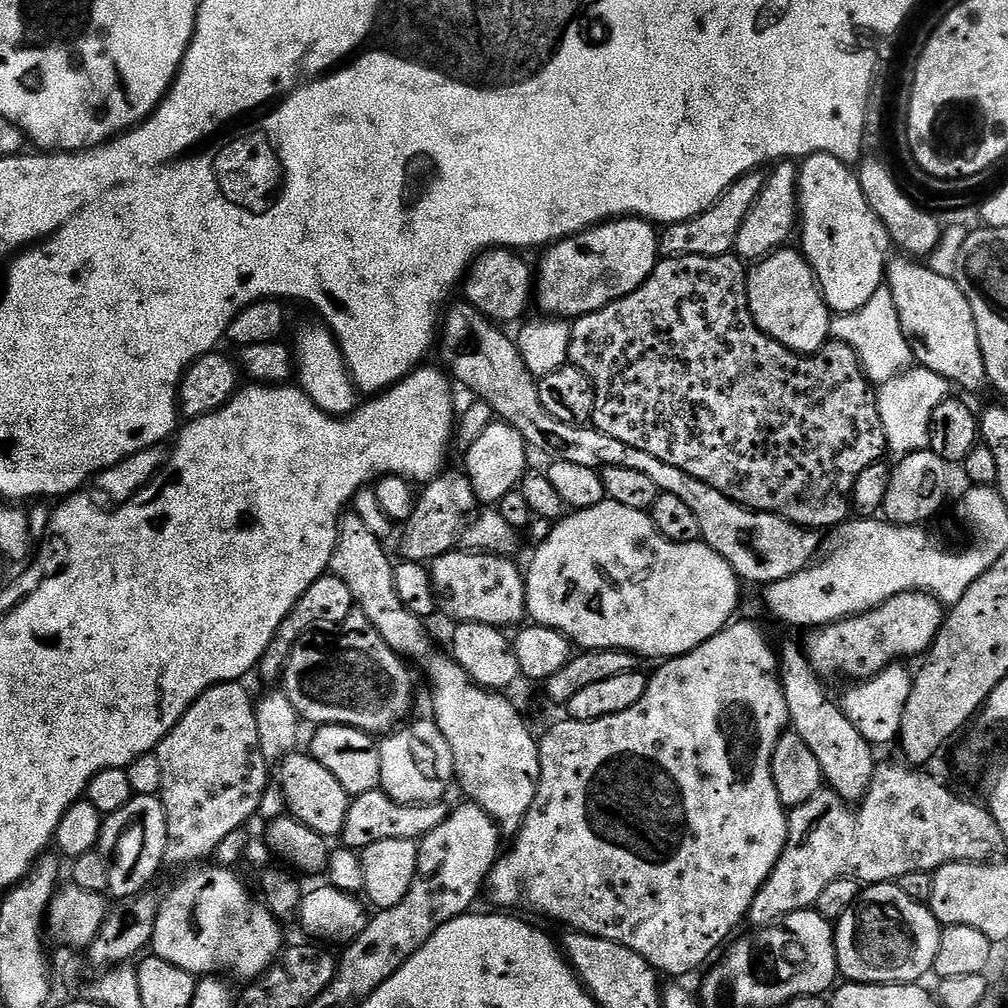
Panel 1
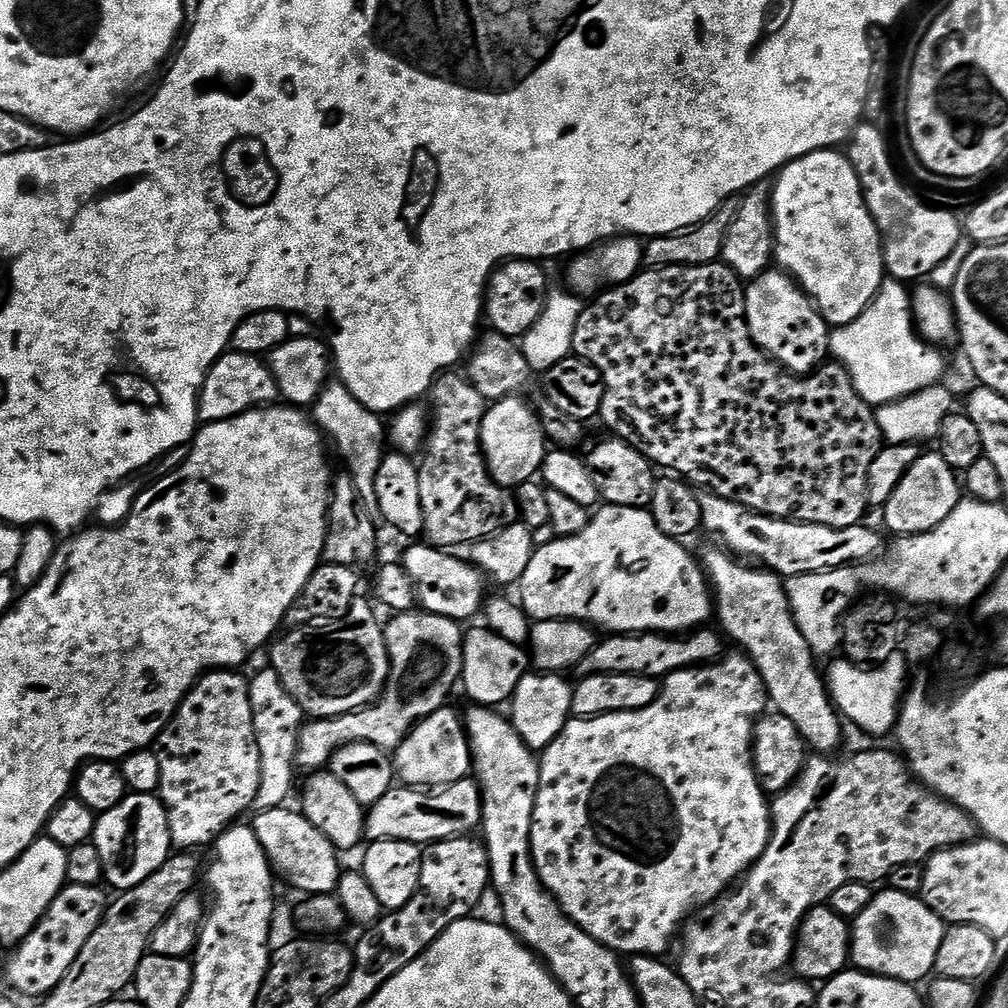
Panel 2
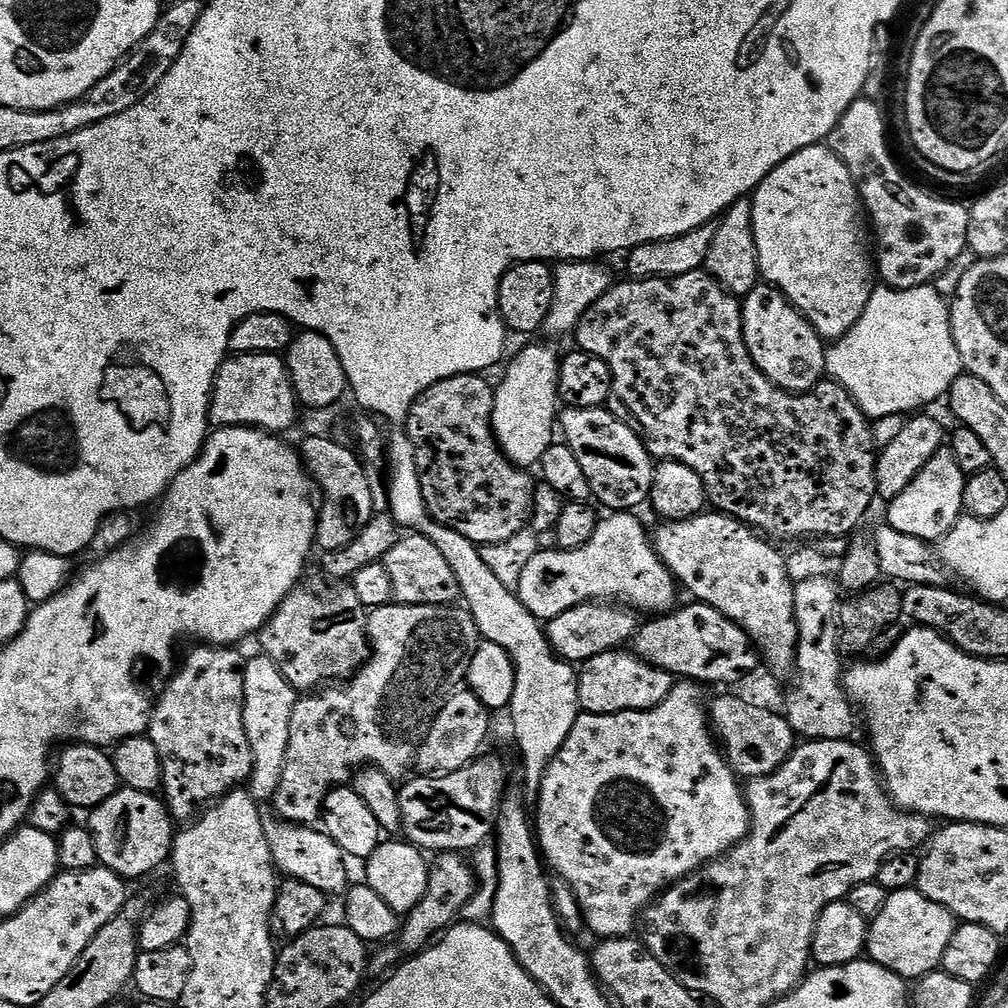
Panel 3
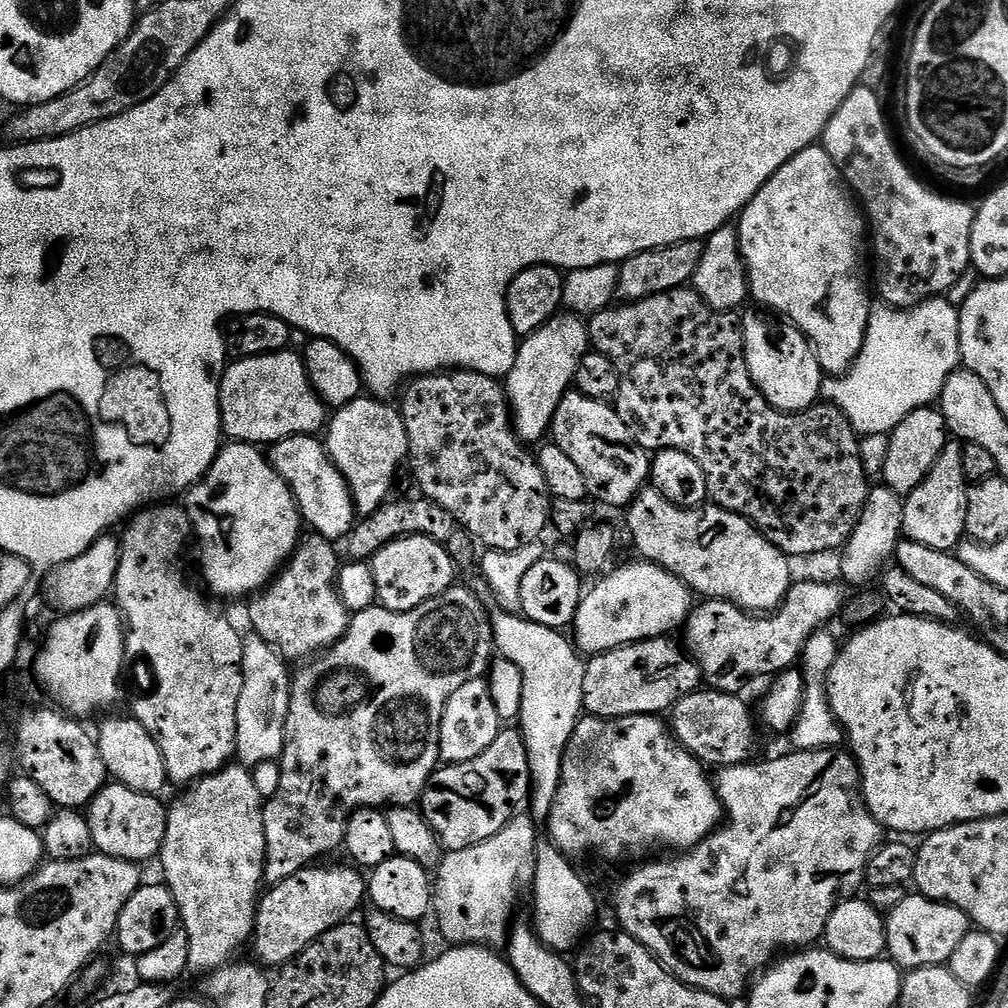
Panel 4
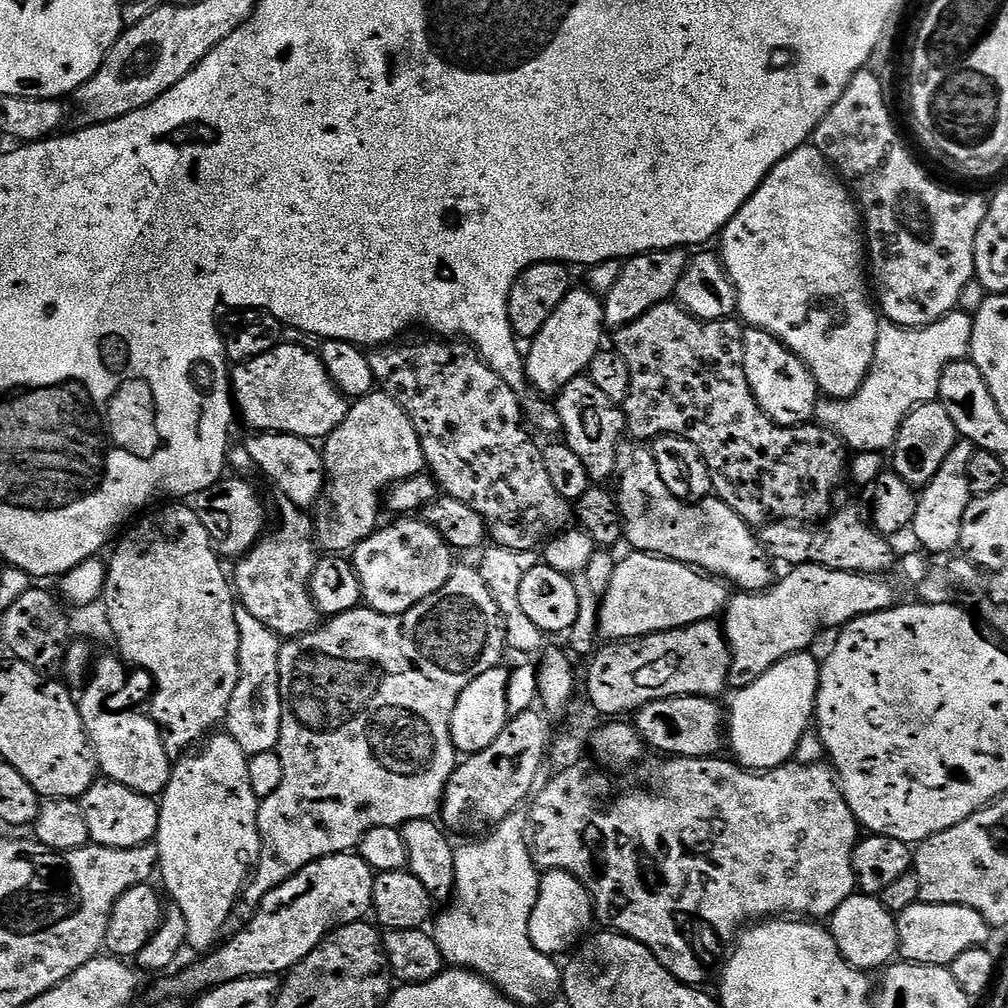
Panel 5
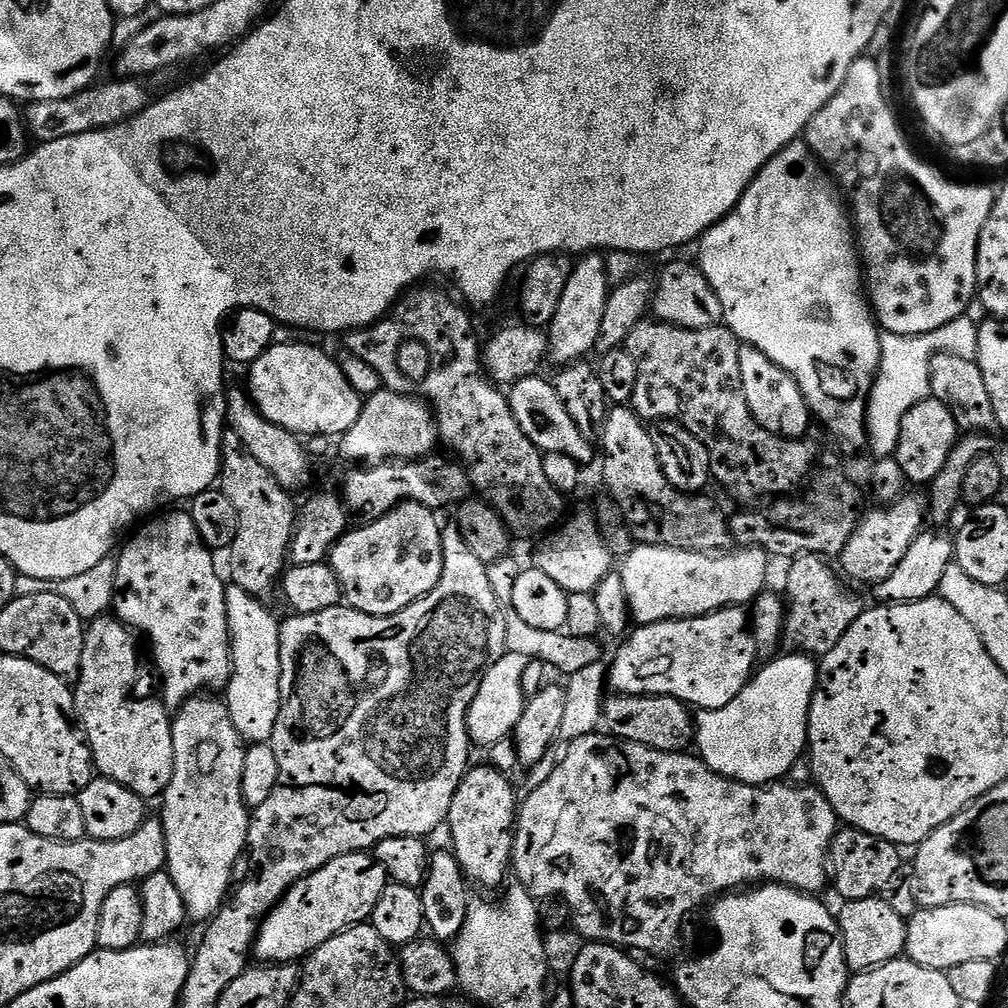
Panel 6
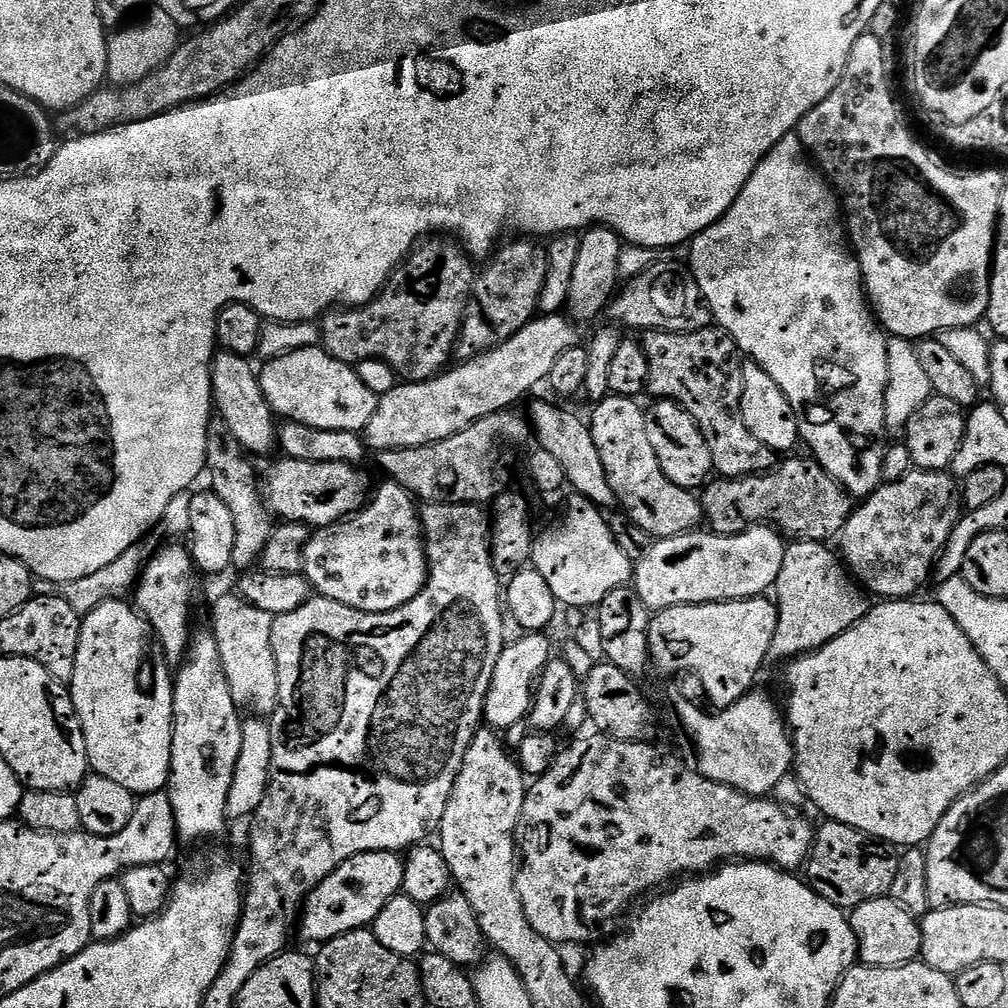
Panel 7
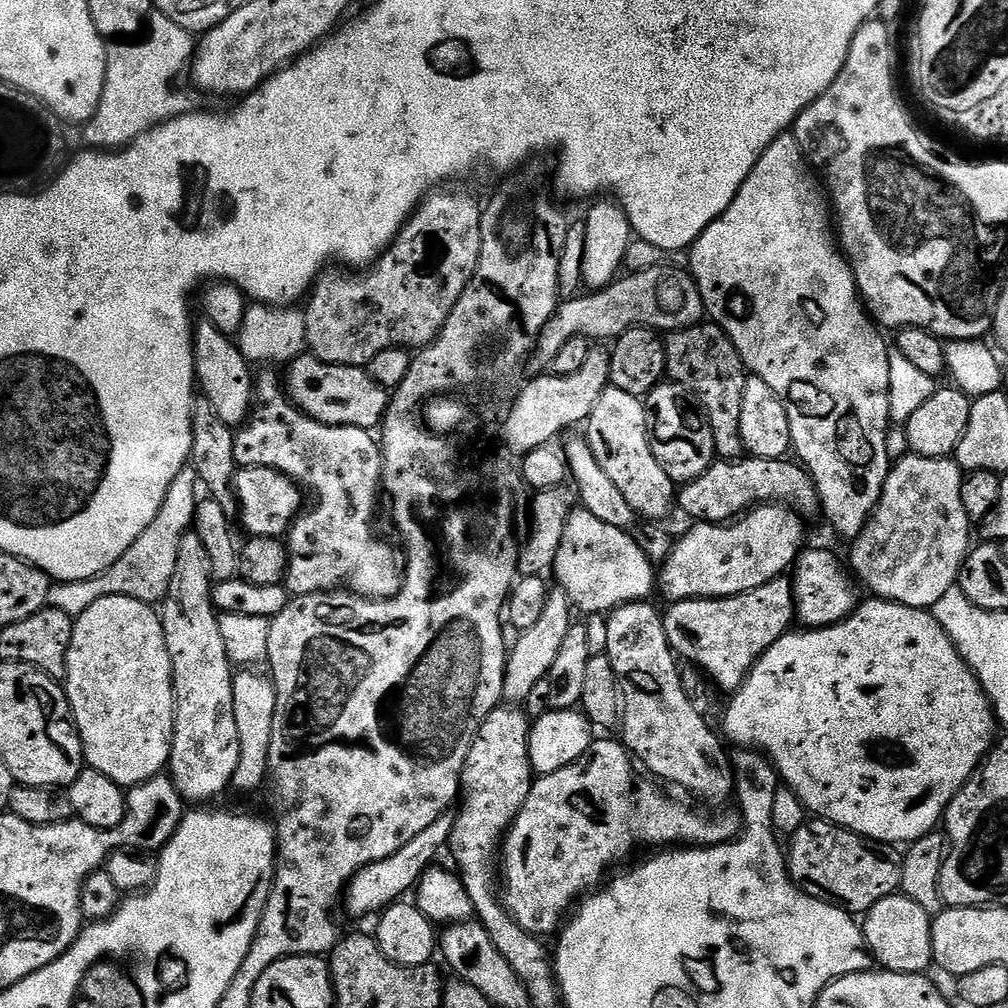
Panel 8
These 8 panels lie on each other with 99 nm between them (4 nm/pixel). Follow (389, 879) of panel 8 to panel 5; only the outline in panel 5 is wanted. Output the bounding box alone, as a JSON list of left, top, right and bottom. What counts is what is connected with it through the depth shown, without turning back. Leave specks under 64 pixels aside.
[152,852,376,1002]

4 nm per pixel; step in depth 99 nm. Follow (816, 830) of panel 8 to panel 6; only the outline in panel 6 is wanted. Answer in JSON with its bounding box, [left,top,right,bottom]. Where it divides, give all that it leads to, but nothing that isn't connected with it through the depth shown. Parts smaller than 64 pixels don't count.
[828,826,902,901]

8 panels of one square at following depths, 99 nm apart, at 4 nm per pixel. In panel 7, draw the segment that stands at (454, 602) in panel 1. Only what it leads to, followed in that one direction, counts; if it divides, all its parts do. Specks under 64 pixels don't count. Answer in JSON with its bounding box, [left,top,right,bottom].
[303,482,428,612]

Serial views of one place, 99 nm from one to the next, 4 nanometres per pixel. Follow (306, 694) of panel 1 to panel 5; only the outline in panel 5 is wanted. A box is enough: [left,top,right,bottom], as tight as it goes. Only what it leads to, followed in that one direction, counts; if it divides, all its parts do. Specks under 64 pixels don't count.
[234,499,322,638]

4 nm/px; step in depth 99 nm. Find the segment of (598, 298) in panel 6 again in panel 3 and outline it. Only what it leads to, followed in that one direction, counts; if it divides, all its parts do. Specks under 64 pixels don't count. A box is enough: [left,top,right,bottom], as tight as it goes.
[492,344,562,470]

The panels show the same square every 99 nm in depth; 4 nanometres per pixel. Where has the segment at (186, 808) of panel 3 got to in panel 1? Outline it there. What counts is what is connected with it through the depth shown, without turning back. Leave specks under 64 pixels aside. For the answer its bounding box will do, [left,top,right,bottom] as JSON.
[154,682,270,864]

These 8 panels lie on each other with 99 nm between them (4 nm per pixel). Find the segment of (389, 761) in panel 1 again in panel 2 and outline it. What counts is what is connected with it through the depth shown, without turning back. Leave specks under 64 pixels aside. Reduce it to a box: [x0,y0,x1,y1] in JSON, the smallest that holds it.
[394,706,473,790]

